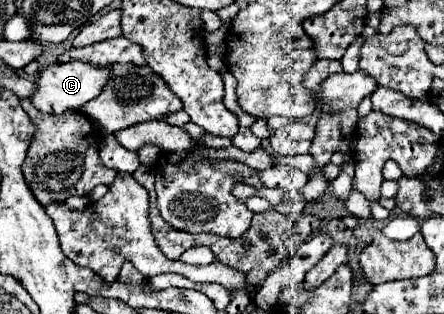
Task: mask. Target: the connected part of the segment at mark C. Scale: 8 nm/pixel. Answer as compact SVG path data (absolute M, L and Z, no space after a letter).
M86 62L54 64L40 72L38 88L36 88L34 96L30 96L30 102L38 110L52 112L52 114L64 114L64 110L78 110L86 102L98 98L108 80L110 80L110 66L94 66L94 64L86 64Z

